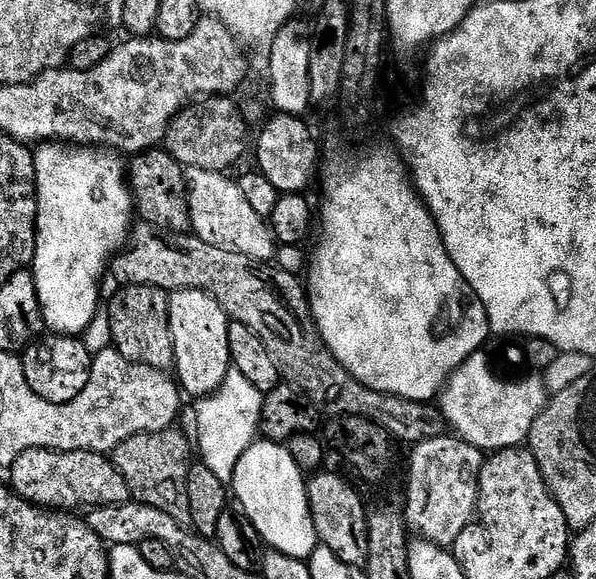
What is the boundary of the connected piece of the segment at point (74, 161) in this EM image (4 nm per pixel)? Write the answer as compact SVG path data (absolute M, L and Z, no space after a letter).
M60 144L37 145L34 157L36 254L32 257L30 273L36 281L45 327L54 334L80 336L96 314L96 305L100 302L100 277L106 274L106 263L113 251L121 247L130 234L128 225L132 222L132 214L134 218L134 199L126 181L126 166L116 159L119 157L99 149L65 148Z

